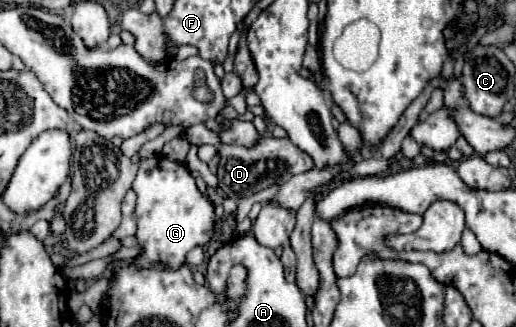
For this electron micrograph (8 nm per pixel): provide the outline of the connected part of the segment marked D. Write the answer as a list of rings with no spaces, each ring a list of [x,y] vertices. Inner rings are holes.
[[[263,136],[259,140],[259,144],[255,144],[253,148],[221,144],[219,146],[219,154],[221,154],[219,172],[217,172],[219,186],[225,192],[225,196],[235,198],[235,200],[253,196],[253,194],[257,194],[259,190],[263,190],[267,186],[283,184],[291,176],[303,174],[303,172],[307,172],[307,170],[313,168],[313,158],[309,154],[305,154],[303,150],[299,150],[289,138],[277,140],[277,138]],[[281,164],[285,164],[285,166],[281,166]]]

